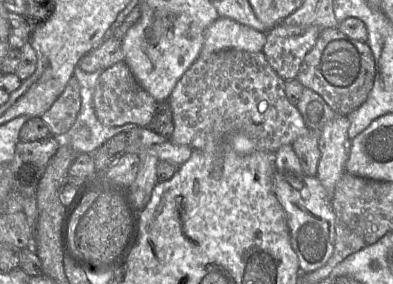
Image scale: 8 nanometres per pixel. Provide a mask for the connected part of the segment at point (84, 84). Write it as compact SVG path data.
M78 64L74 69L74 76L80 84L81 107L70 130L64 136L57 138L62 139L64 143L70 144L77 154L93 154L111 137L139 127L131 123L107 127L98 120L94 110L93 93L101 72L84 72L78 67Z

